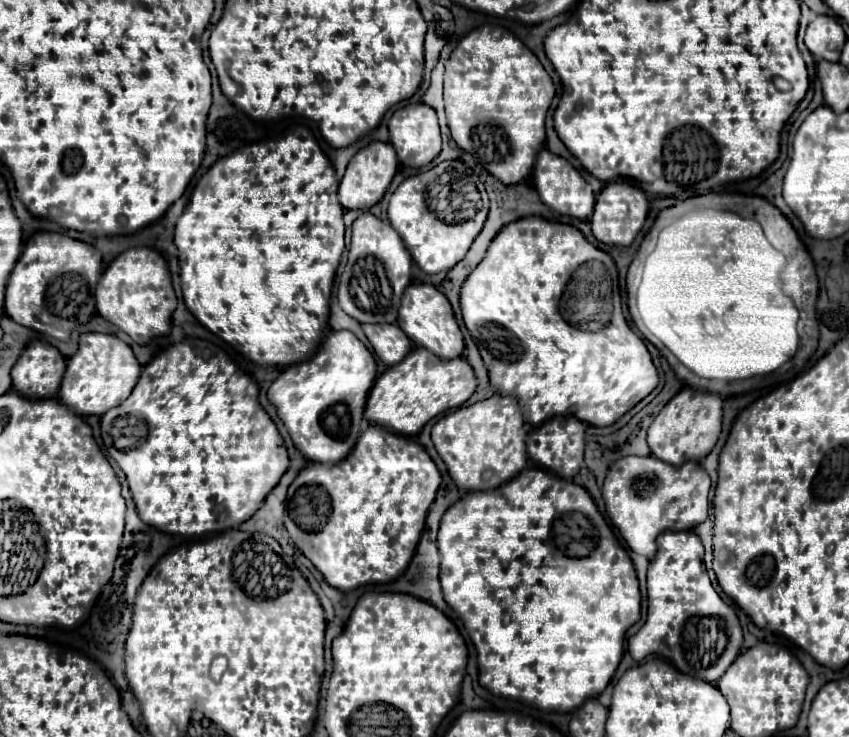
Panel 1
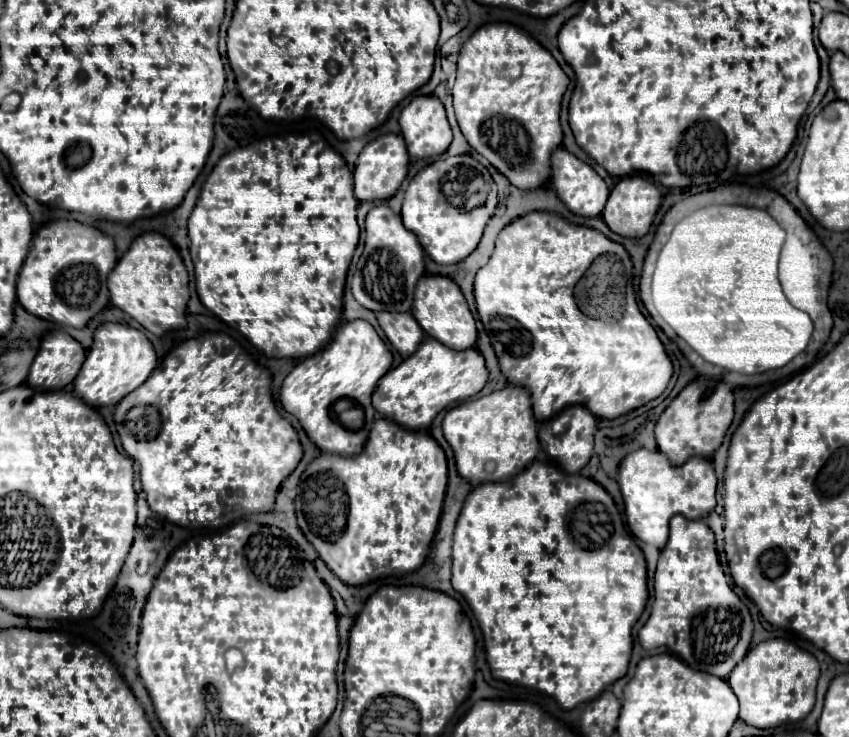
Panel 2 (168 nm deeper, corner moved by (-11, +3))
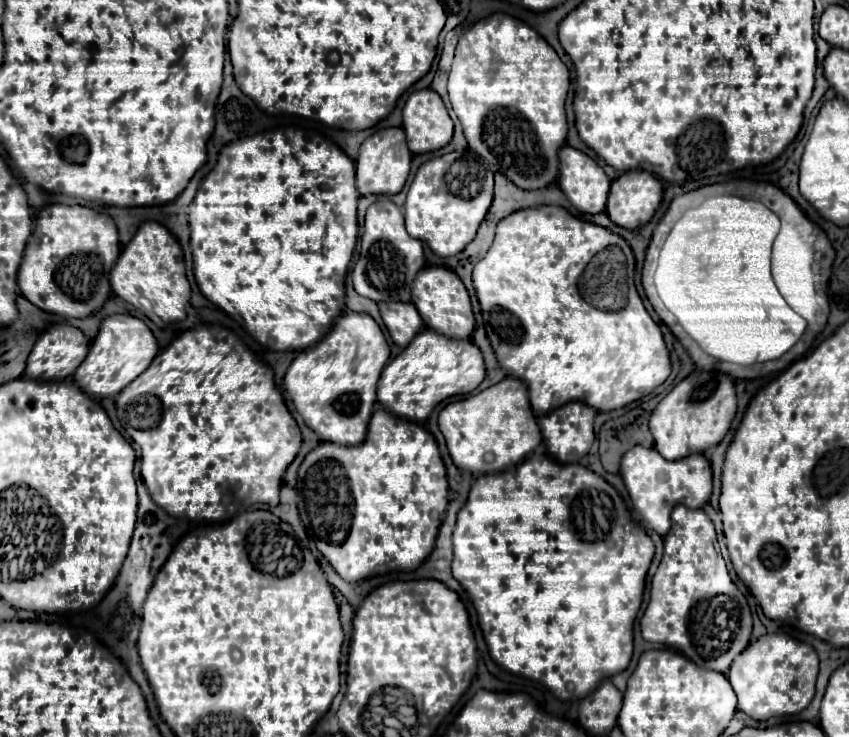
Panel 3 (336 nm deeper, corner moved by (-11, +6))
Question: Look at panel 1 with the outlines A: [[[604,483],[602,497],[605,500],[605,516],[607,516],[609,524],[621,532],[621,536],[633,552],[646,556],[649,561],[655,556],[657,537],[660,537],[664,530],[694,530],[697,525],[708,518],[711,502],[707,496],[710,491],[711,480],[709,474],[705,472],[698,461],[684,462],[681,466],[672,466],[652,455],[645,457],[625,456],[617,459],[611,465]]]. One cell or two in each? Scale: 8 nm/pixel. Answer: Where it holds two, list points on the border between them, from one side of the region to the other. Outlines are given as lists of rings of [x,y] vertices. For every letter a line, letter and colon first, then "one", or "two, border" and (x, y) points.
A: one

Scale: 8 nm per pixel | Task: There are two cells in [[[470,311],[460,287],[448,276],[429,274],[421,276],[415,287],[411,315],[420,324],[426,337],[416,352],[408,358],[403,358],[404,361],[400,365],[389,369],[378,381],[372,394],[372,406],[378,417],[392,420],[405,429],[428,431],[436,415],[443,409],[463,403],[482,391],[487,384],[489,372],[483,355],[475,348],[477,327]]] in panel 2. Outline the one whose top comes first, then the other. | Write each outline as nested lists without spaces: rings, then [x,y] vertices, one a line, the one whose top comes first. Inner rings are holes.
[[[423,274],[417,281],[411,315],[420,324],[426,337],[440,341],[454,351],[465,351],[475,346],[477,327],[470,311],[460,287],[448,276]]]
[[[425,337],[422,344],[417,347],[416,352],[403,360],[397,367],[389,369],[386,375],[378,381],[372,394],[372,406],[378,417],[392,420],[401,427],[413,431],[428,431],[436,415],[443,409],[451,408],[457,403],[463,403],[480,393],[489,378],[485,359],[475,346],[465,351],[454,351],[434,338]]]

